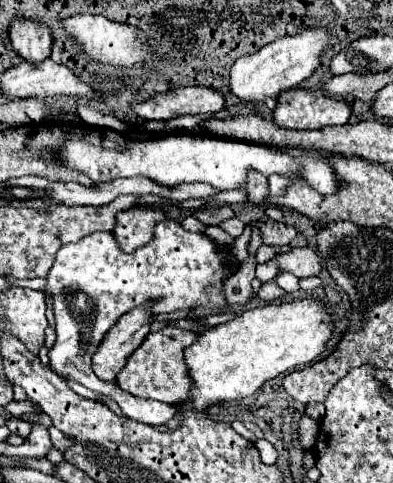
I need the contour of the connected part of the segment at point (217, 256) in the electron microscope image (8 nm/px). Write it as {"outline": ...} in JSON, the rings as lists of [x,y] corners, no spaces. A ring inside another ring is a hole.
{"outline":[[[176,220],[160,222],[154,238],[132,254],[120,252],[112,232],[94,232],[78,244],[62,246],[52,270],[48,272],[46,284],[46,292],[54,298],[58,334],[54,346],[48,350],[48,366],[64,380],[70,378],[90,390],[114,398],[122,412],[132,420],[150,426],[166,424],[178,412],[176,406],[142,400],[122,392],[114,382],[98,380],[92,370],[92,356],[118,318],[148,300],[156,300],[156,314],[198,306],[222,308],[226,304],[224,282],[234,274],[234,270],[224,264],[226,254],[228,252],[218,248],[206,234],[188,232]]]}

